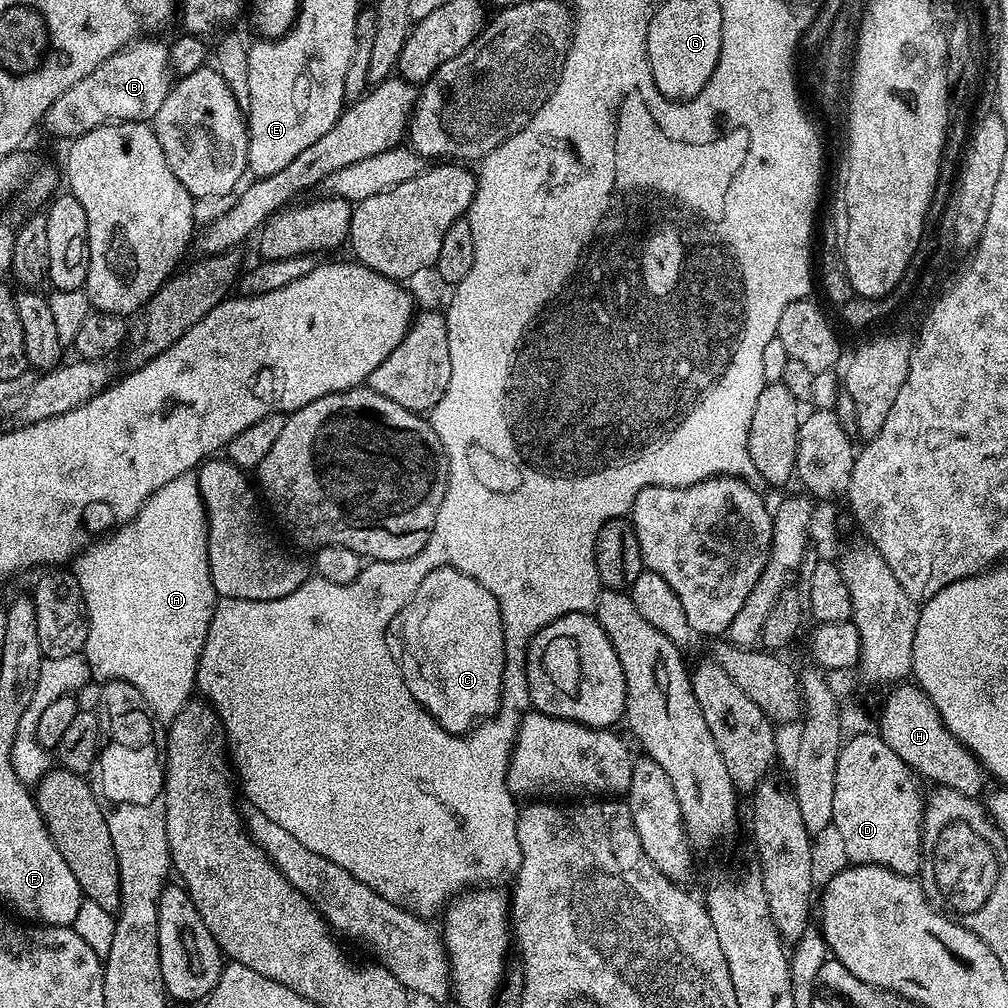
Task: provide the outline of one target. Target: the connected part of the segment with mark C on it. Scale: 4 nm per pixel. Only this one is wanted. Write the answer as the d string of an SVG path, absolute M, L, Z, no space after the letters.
M436 568L426 576L428 580L417 592L416 600L404 608L400 620L396 620L396 636L408 640L408 668L404 668L404 676L408 676L412 692L416 692L448 727L464 731L464 724L472 716L480 712L488 716L488 710L500 704L498 678L504 678L504 623L500 603L486 586L457 568Z

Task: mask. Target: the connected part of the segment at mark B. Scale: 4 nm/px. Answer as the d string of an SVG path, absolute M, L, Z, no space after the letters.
M137 38L132 43L127 44L125 48L120 48L110 58L106 58L106 62L102 62L94 70L90 70L90 74L86 74L86 78L82 78L82 82L74 82L74 86L70 86L70 90L66 90L66 94L61 94L54 102L54 106L50 106L50 110L46 110L44 119L42 121L42 128L45 128L52 136L68 136L67 138L75 138L86 134L95 128L101 128L103 124L130 124L133 122L148 122L153 118L151 116L159 117L164 107L164 100L168 96L168 90L174 83L174 73L171 64L168 62L168 50L162 43L159 44L156 40L144 40L148 38Z

